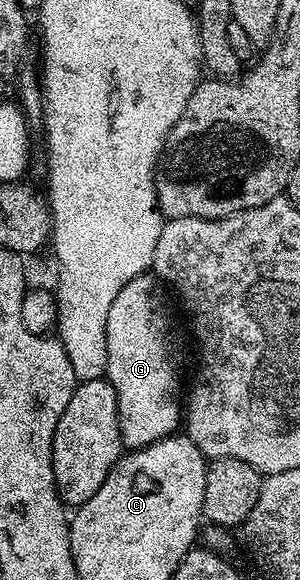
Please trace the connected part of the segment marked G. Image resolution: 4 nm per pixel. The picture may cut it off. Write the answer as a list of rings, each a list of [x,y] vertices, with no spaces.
[[[143,274],[137,276],[136,278],[132,278],[132,282],[128,282],[128,286],[124,286],[124,290],[120,290],[120,294],[116,294],[116,299],[112,301],[112,307],[108,309],[108,326],[106,327],[106,337],[108,338],[108,366],[106,367],[106,374],[105,379],[110,381],[110,385],[112,386],[112,390],[116,390],[116,398],[118,399],[118,421],[120,422],[120,430],[122,431],[122,443],[125,445],[127,449],[133,450],[136,448],[143,448],[144,446],[148,446],[149,444],[154,444],[158,440],[162,440],[165,436],[172,436],[175,435],[179,431],[180,428],[180,421],[183,419],[184,416],[184,408],[183,405],[180,403],[180,396],[178,400],[178,367],[182,364],[182,356],[178,353],[178,348],[174,345],[174,336],[170,333],[170,308],[166,305],[166,296],[164,293],[163,285],[159,283],[157,279],[153,275],[150,274]]]

